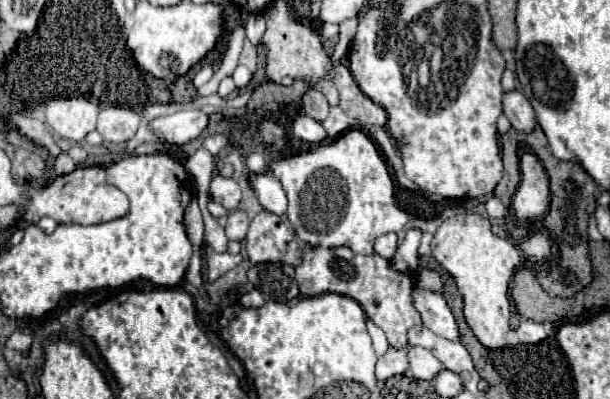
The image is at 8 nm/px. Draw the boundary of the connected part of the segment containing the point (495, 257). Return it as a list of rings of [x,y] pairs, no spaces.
[[[475,212],[457,214],[445,220],[433,236],[431,254],[455,278],[457,288],[465,300],[465,320],[477,340],[485,348],[503,348],[509,332],[508,286],[517,270],[523,268],[527,248],[533,248],[533,264],[547,264],[551,256],[551,238],[547,232],[533,232],[527,240],[511,242],[495,236],[491,222]]]

